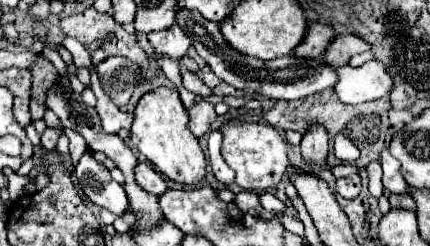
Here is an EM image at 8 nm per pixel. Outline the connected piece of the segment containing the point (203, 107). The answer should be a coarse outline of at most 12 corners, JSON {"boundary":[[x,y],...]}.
{"boundary":[[197,100],[189,108],[189,130],[197,138],[209,130],[217,114],[213,104]]}

